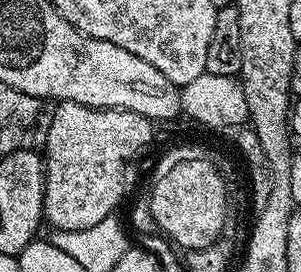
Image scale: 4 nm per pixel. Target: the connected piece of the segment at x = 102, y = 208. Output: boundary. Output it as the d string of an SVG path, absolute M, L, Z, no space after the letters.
M61 100L55 105L48 133L44 136L44 219L57 232L86 230L113 215L136 180L136 159L152 140L153 121L142 114L117 108L91 108L76 101Z

